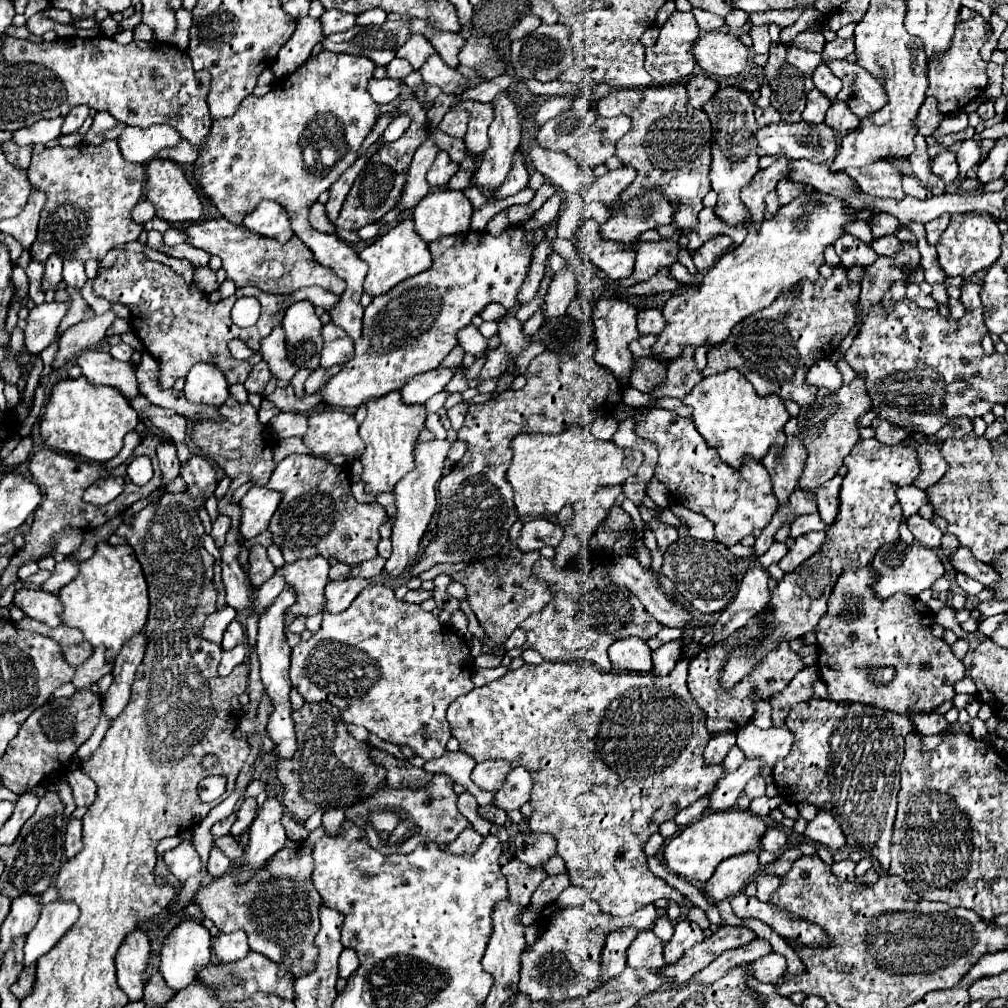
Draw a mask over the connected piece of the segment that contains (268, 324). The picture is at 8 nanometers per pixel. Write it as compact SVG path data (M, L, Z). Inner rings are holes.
M123 250L119 252L117 264L109 270L99 270L93 292L99 298L109 300L111 304L119 302L131 310L131 328L147 348L147 352L159 362L159 382L163 386L173 386L177 378L185 378L191 366L199 362L211 362L217 366L229 384L243 384L251 372L251 368L261 362L259 354L259 342L269 336L273 326L281 324L283 312L281 304L289 296L273 296L273 294L261 294L257 288L239 288L231 298L211 304L207 294L201 292L195 284L187 286L185 280L173 272L169 266L161 262L151 262L143 254ZM243 296L255 296L261 304L261 318L251 328L239 328L231 322L231 308L237 298ZM233 338L241 338L247 342L247 346L253 350L253 356L245 362L235 360L229 354L227 344Z

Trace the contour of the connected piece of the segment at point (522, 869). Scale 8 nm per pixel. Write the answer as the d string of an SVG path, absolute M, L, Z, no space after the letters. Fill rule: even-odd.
M517 858L503 866L503 874L509 884L509 900L519 906L527 906L535 888L547 878L545 870L531 870L531 866L523 866Z

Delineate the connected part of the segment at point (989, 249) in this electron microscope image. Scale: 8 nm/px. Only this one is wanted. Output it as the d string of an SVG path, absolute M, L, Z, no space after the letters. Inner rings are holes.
M965 212L953 214L949 220L949 228L941 234L937 248L937 260L947 276L963 276L969 278L979 270L987 270L997 258L1001 248L1001 234L995 218L983 212Z

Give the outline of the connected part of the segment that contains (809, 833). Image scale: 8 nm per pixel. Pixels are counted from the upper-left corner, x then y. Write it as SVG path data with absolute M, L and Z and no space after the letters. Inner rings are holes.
M819 810L817 816L807 822L803 836L823 844L831 852L845 848L845 836L843 836L839 824L835 822L835 818L831 818L831 814L827 814L827 810Z

